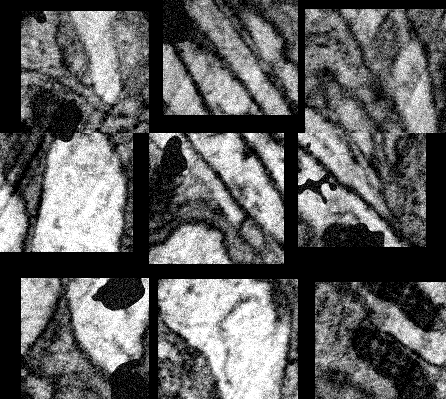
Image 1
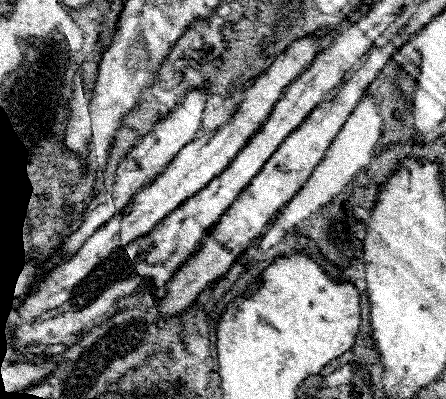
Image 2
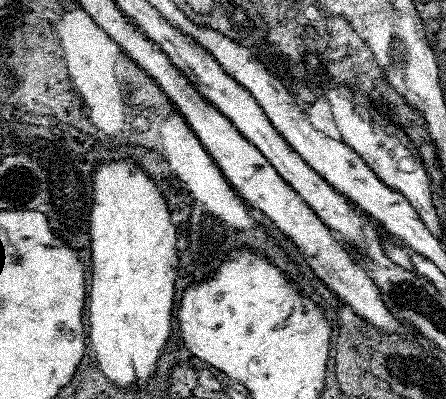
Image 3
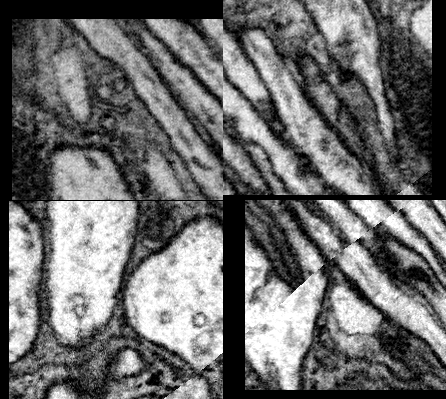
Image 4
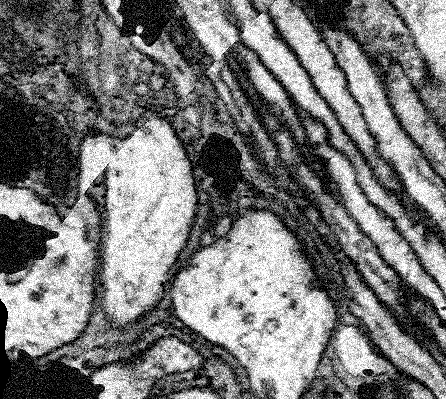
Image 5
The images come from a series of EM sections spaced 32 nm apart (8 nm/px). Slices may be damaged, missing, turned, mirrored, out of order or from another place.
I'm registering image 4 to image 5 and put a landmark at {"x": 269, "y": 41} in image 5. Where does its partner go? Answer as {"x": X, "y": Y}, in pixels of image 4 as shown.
{"x": 203, "y": 58}

